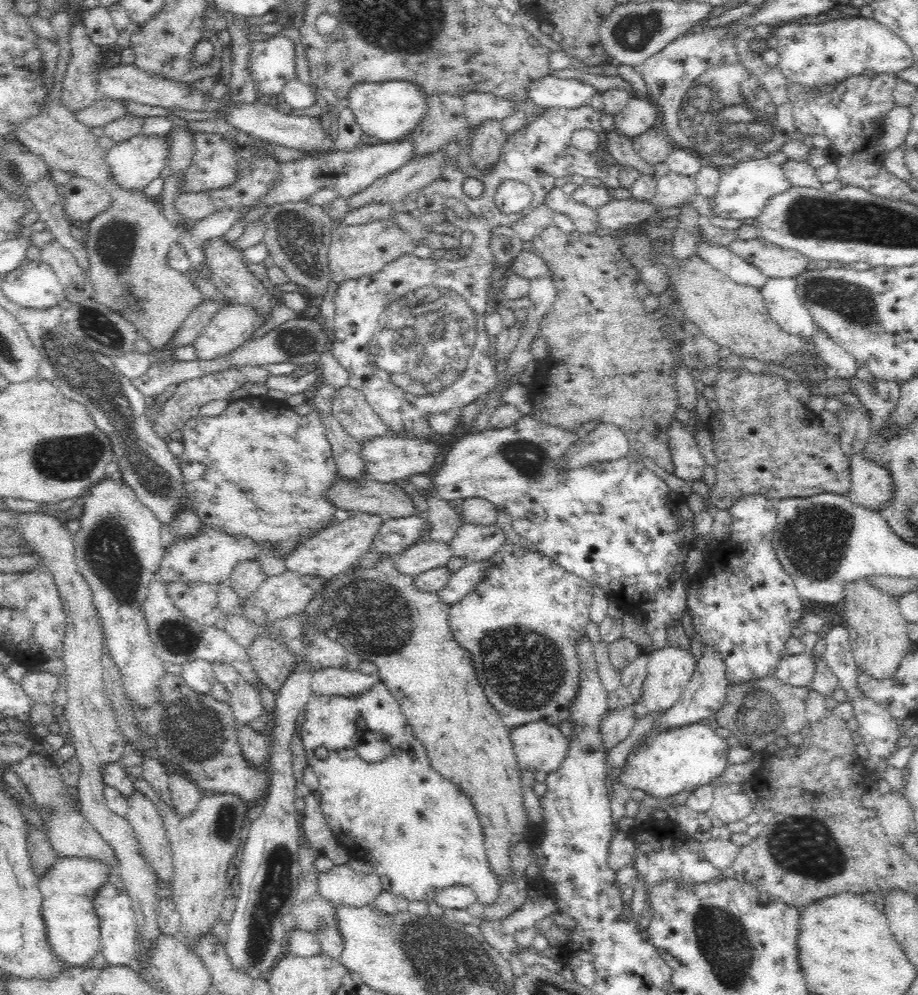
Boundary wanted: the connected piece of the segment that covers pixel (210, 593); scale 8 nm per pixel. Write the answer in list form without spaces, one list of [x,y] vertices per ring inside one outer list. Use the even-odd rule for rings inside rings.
[[[166,582],[165,586],[170,600],[185,618],[210,627],[224,618],[216,585],[206,582]]]

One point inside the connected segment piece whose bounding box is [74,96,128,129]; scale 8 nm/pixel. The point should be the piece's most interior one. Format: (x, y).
(104, 110)

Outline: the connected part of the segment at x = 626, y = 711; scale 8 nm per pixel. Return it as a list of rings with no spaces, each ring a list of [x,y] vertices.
[[[631,706],[608,710],[601,722],[601,743],[605,752],[624,740],[636,724],[636,715]]]

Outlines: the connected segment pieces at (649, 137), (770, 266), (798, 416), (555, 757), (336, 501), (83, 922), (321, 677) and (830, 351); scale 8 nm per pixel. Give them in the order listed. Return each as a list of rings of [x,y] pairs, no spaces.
[[[658,127],[649,128],[643,134],[632,138],[634,151],[648,164],[665,162],[668,153],[677,148]]]
[[[762,237],[754,240],[736,239],[727,247],[745,262],[753,264],[768,279],[797,277],[806,270],[810,261],[807,256],[775,247]]]
[[[744,366],[718,373],[715,382],[717,409],[706,424],[712,433],[714,453],[718,457],[716,484],[710,488],[709,506],[729,510],[744,496],[758,494],[780,502],[786,498],[807,498],[823,493],[847,495],[851,488],[851,457],[836,444],[814,444],[818,436],[824,440],[820,416],[788,393],[787,380],[771,372],[755,374]]]
[[[534,721],[511,729],[512,746],[518,767],[534,772],[558,770],[567,758],[569,737],[557,725]]]
[[[371,478],[352,484],[337,479],[324,492],[324,499],[328,499],[336,509],[376,514],[391,519],[408,518],[417,514],[413,500],[400,486],[380,483]]]
[[[58,857],[50,870],[39,878],[42,893],[42,917],[46,925],[48,944],[53,954],[67,967],[86,967],[101,951],[100,921],[94,910],[94,896],[108,884],[108,875],[114,870],[104,861],[89,858]]]
[[[325,668],[312,672],[312,693],[328,696],[356,696],[372,688],[380,677],[378,674],[363,674],[359,670]]]
[[[817,328],[811,340],[813,340],[822,361],[831,369],[834,376],[845,379],[855,376],[856,370],[860,366],[856,364],[854,357],[836,343],[824,329]]]

